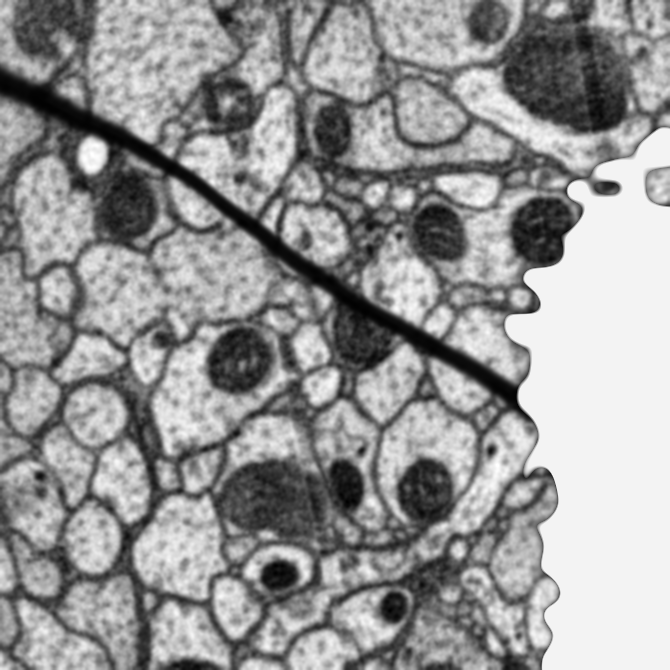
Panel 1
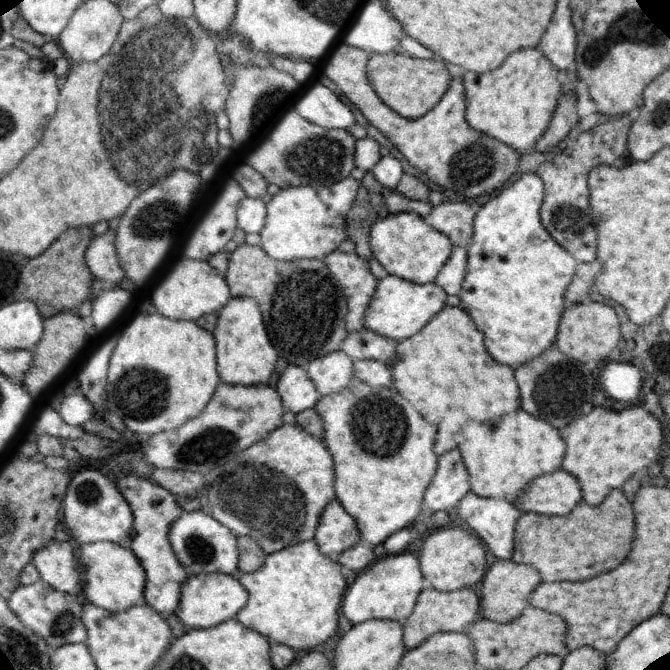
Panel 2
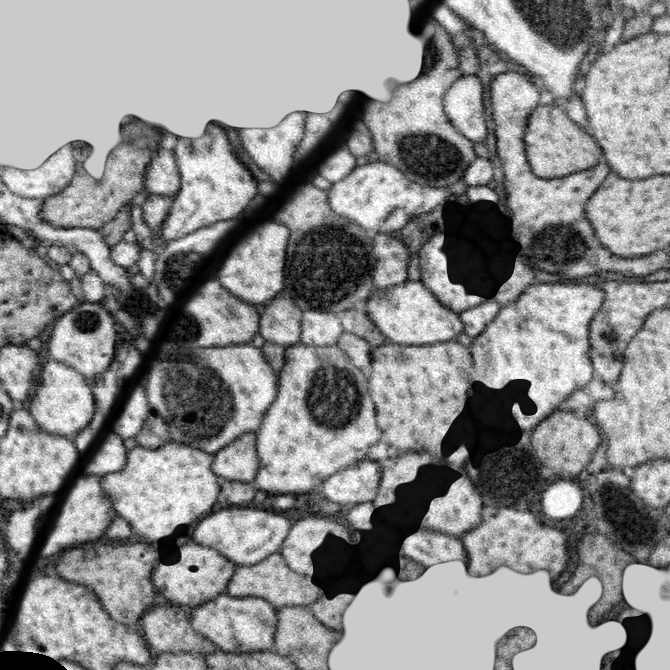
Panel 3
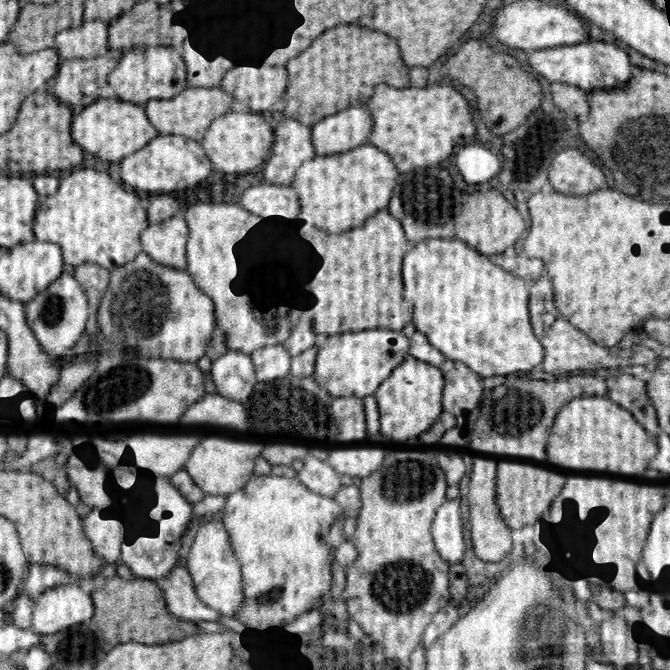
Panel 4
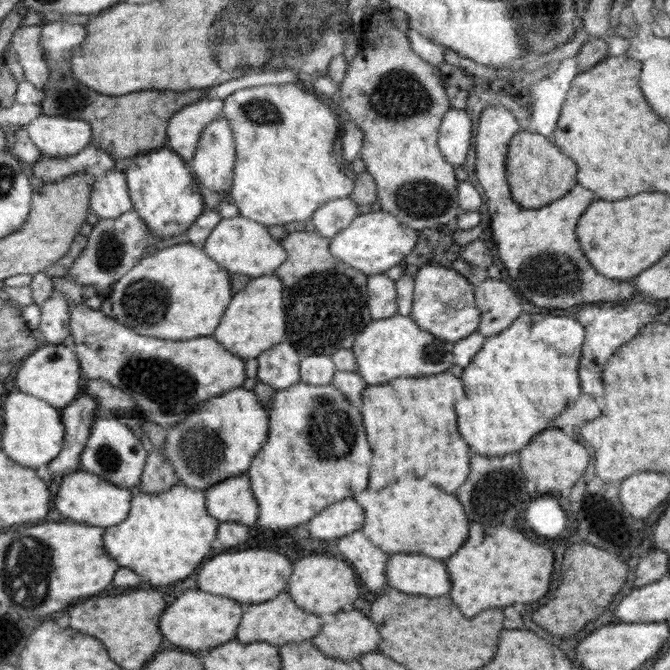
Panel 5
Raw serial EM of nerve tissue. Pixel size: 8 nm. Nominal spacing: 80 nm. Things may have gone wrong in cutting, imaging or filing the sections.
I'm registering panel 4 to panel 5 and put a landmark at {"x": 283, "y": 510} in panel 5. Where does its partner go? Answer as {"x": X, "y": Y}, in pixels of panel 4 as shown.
{"x": 213, "y": 225}

